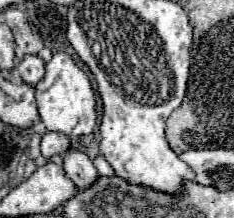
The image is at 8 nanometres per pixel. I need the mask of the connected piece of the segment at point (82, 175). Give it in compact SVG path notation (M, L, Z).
M67 148L63 154L63 170L67 174L69 180L73 180L73 184L77 188L87 188L91 186L91 182L95 182L95 178L99 176L91 158L75 148Z

